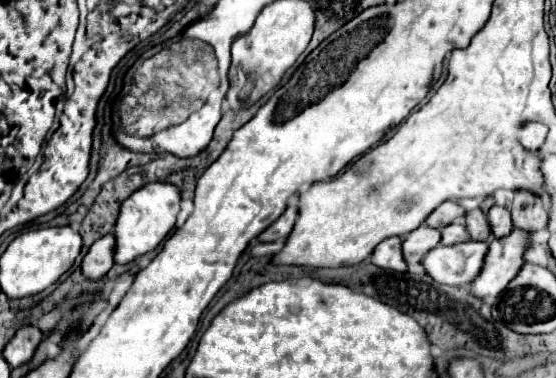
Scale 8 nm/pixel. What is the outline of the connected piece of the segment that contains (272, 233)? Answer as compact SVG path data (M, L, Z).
M295 204L287 206L287 210L283 212L283 216L277 218L267 230L263 230L263 232L259 234L259 240L261 240L261 242L275 242L275 240L281 238L281 236L289 236L291 230L293 230L293 226L295 226L297 214L299 214L299 208L297 208Z

